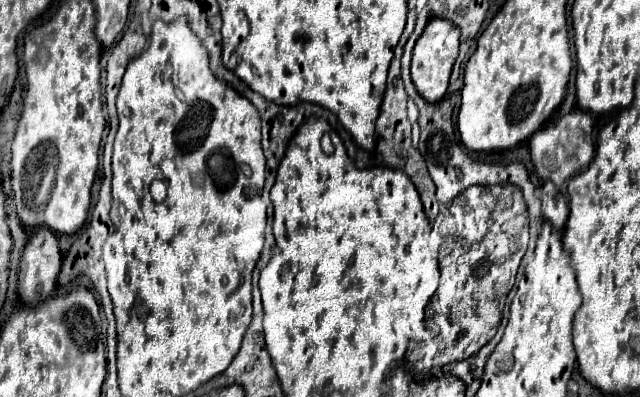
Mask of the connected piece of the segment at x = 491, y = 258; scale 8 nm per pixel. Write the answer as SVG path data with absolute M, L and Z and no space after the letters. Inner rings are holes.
M514 184L502 186L470 186L456 200L442 208L438 218L430 222L432 227L428 244L438 256L440 264L440 286L436 294L430 298L424 320L424 334L418 344L408 346L406 362L414 372L420 374L440 374L440 368L454 360L470 358L476 350L480 350L498 330L502 320L502 308L508 292L514 286L514 278L520 266L520 260L528 246L528 210L522 200L522 192ZM486 260L490 264L488 274L478 278L476 266Z

